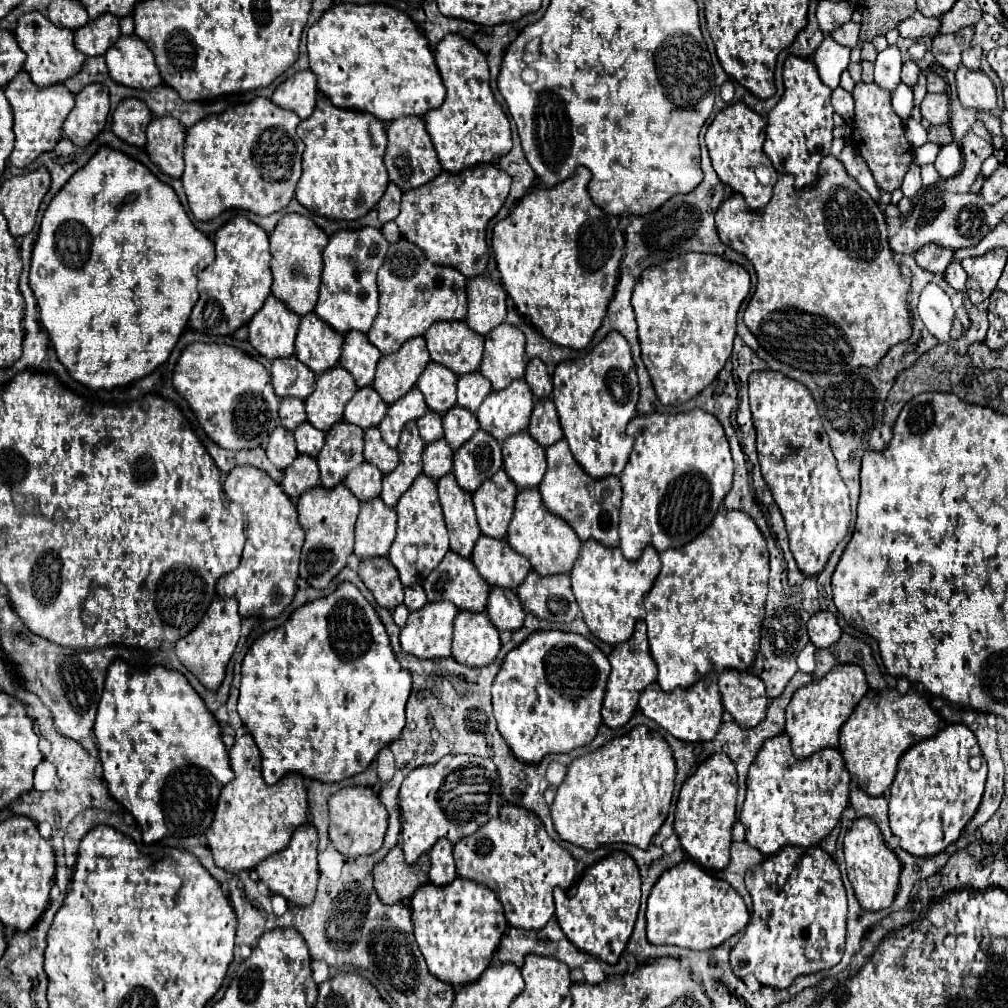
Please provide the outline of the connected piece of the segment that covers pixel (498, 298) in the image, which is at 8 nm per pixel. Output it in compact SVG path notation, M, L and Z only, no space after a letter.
M482 274L468 280L468 316L466 324L478 332L488 334L494 326L506 320L506 290L500 282Z

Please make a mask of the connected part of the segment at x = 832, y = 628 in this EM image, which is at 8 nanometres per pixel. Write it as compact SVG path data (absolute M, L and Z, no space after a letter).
M826 610L816 612L808 622L808 636L816 648L828 648L836 644L840 638L840 626L834 614Z

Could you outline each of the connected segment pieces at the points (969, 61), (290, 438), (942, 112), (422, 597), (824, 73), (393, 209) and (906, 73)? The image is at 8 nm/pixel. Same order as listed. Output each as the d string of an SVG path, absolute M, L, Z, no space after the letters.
M978 46L964 50L964 54L962 54L962 64L964 64L968 70L978 70L978 68L980 68L980 54L982 54L982 50L980 50Z
M278 426L270 436L268 436L268 446L266 446L266 454L270 458L270 462L284 470L286 466L292 464L292 460L298 456L296 450L296 442L294 442L294 434L282 426Z
M926 94L920 108L922 108L922 116L932 126L942 126L950 122L950 102L946 94Z
M410 586L410 588L406 588L404 604L406 604L406 608L408 608L410 612L422 608L426 602L428 602L428 600L426 600L426 594L424 594L424 588L422 588L422 586Z
M826 36L820 48L814 52L814 64L820 72L820 80L830 90L836 90L840 82L840 74L850 64L850 50L846 46L836 44L830 36Z
M388 184L384 196L380 198L376 210L378 210L378 218L380 222L390 222L398 216L398 206L400 206L400 198L402 198L402 190L396 186L396 184Z
M904 62L904 66L902 66L902 82L906 84L906 86L910 86L910 88L914 88L914 84L918 82L918 74L920 74L920 68L916 66L916 62Z

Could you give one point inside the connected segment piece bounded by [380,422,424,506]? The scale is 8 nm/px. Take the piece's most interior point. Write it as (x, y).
(410, 447)

